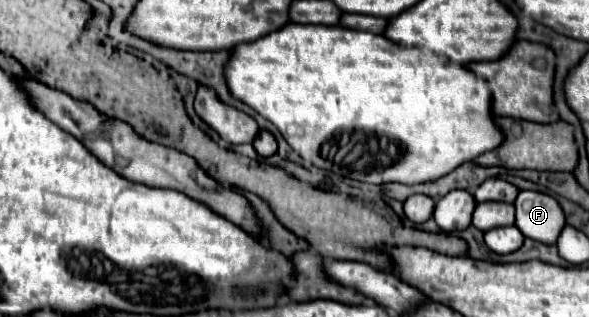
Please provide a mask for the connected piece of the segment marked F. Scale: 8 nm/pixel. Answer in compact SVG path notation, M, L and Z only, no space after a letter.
M521 191L513 205L515 225L525 237L547 245L557 241L559 231L565 225L565 215L551 195L539 191Z

